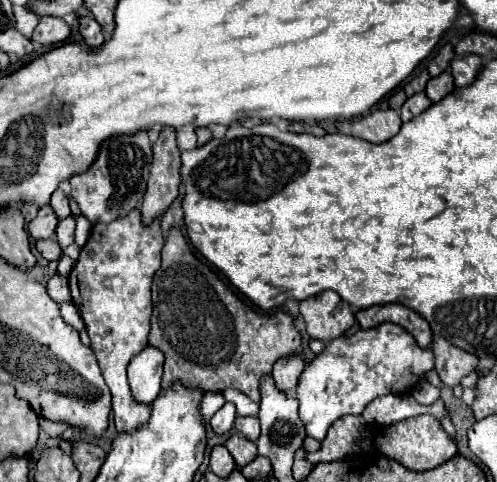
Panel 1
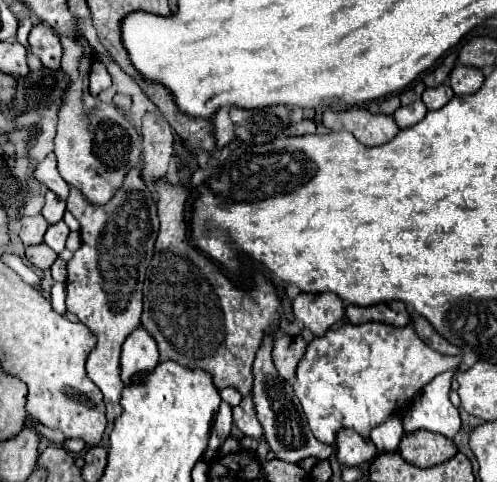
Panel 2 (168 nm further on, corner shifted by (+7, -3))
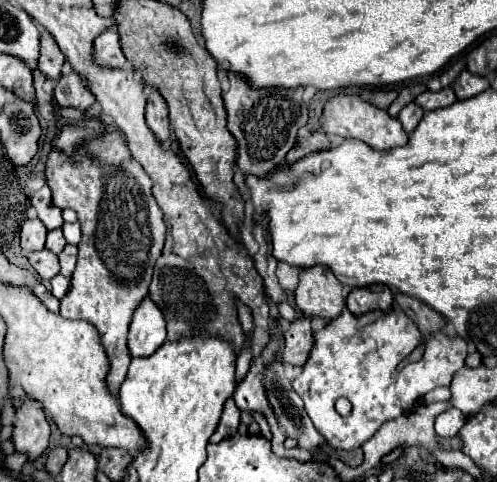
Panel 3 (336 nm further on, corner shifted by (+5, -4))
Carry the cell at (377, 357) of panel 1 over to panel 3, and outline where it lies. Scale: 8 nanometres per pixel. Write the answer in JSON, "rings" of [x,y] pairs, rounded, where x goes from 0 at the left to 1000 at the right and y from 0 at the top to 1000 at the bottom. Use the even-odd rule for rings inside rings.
{"rings":[[[795,631],[787,643],[751,643],[730,656],[710,656],[698,639],[666,664],[646,689],[634,693],[634,722],[626,726],[622,747],[610,755],[606,776],[590,788],[590,809],[610,826],[614,851],[622,867],[630,871],[638,896],[678,934],[714,934],[734,913],[742,913],[767,880],[779,871],[791,871],[807,859],[815,859],[839,826],[851,826],[859,813],[883,801],[903,801],[915,772],[936,759],[940,743],[940,705],[895,689],[871,689],[863,697],[851,697],[847,685],[823,656]],[[855,714],[851,739],[835,751],[815,751],[823,734],[843,718]],[[811,755],[811,768],[799,768],[799,759]],[[678,826],[698,826],[710,838],[710,851],[698,867],[682,863],[674,851]]]}

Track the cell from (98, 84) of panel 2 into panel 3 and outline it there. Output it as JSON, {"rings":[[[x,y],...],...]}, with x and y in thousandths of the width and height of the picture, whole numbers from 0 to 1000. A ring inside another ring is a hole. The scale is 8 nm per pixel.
{"rings":[[[131,158],[123,162],[123,170],[115,170],[107,199],[111,199],[111,207],[115,207],[115,216],[119,216],[123,224],[139,220],[139,224],[155,224],[155,228],[163,228],[163,232],[179,228],[179,224],[191,216],[191,203],[187,203],[183,191],[171,183],[167,166],[159,166],[159,174],[155,174],[155,166],[151,166],[151,174],[147,174],[147,166],[135,166]]]}

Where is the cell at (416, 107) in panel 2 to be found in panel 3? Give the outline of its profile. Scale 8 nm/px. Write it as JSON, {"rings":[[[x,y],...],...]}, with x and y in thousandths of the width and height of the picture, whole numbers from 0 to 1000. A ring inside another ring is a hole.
{"rings":[[[835,212],[819,216],[819,220],[803,232],[803,249],[807,249],[807,257],[811,257],[811,270],[815,270],[819,278],[827,278],[827,274],[839,266],[839,257],[847,253],[851,241],[855,241],[855,228],[851,228],[851,224],[843,224]]]}

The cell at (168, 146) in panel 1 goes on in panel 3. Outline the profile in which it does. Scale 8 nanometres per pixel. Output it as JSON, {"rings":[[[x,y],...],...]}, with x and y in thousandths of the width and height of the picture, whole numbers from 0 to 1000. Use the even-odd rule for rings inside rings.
{"rings":[[[308,187],[300,195],[292,245],[296,245],[296,257],[308,266],[308,278],[320,286],[320,295],[332,295],[344,278],[340,237],[336,237],[336,212],[328,207],[328,199],[316,187]]]}

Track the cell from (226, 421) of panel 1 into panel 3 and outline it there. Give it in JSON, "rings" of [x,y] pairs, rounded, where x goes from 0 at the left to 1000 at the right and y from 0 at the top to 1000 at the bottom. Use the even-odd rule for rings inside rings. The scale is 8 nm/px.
{"rings":[[[461,826],[461,830],[453,834],[449,863],[445,863],[445,871],[441,871],[441,884],[437,884],[433,900],[425,905],[425,917],[437,921],[441,913],[453,913],[457,905],[469,905],[469,900],[477,896],[477,884],[481,884],[481,863],[485,863],[485,855],[481,855],[473,830]]]}

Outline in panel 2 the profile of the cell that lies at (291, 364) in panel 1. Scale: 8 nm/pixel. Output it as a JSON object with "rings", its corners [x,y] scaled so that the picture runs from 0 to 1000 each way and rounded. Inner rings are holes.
{"rings":[[[565,695],[553,703],[549,716],[549,753],[561,778],[573,790],[586,790],[594,782],[598,753],[614,737],[618,712],[610,699],[590,699],[590,695]]]}

